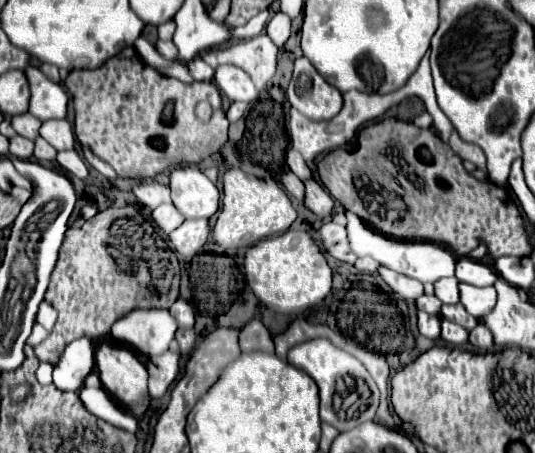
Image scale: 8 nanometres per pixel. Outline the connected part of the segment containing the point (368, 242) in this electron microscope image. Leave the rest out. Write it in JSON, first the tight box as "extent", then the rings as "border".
{"extent":[347,213,455,283],"border":[[[347,213],[347,235],[349,235],[351,249],[357,257],[365,257],[365,255],[373,257],[377,263],[393,271],[399,271],[403,275],[409,275],[413,279],[419,279],[421,283],[435,283],[441,277],[455,275],[455,255],[443,245],[429,243],[429,241],[397,241],[385,237],[379,231],[365,225],[365,221],[361,221],[355,213]]]}

